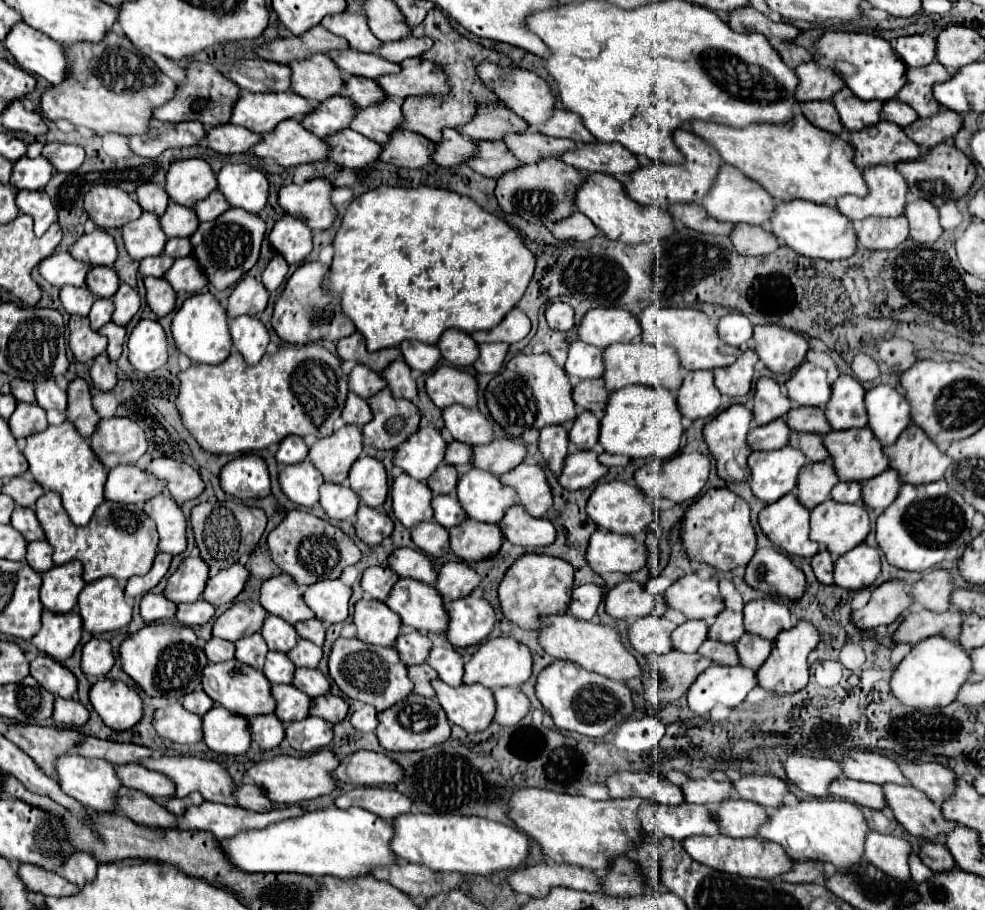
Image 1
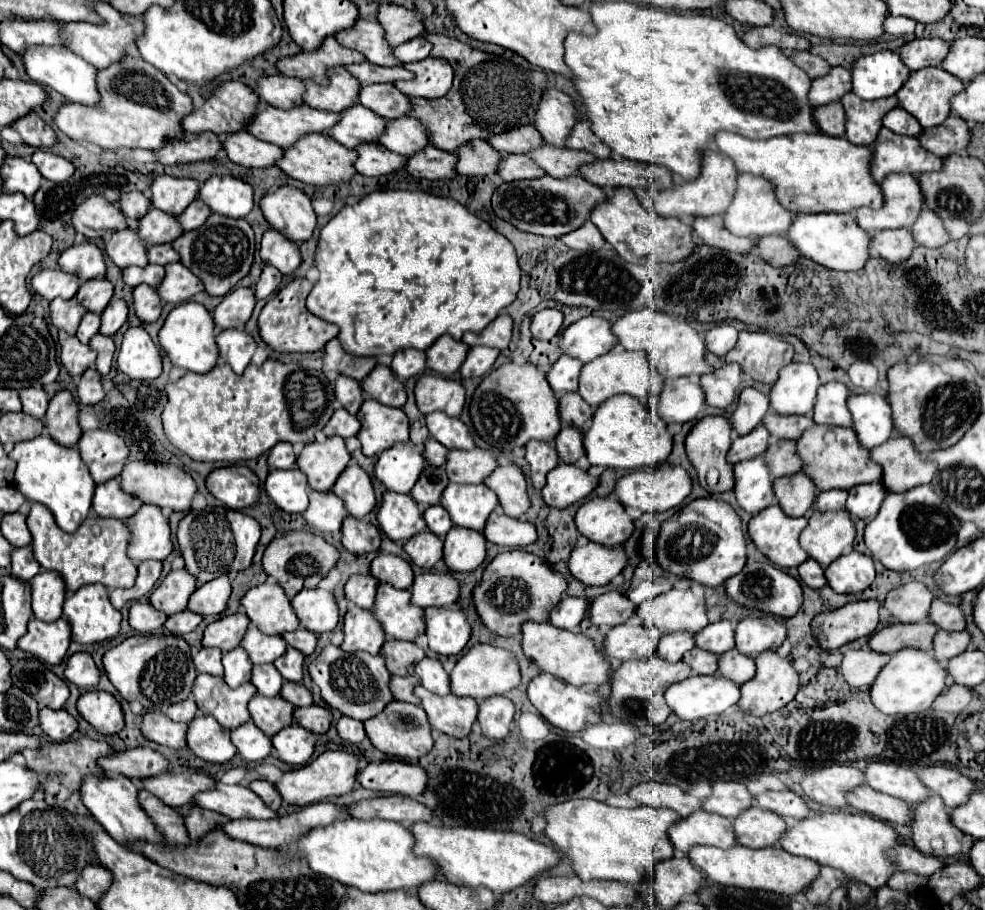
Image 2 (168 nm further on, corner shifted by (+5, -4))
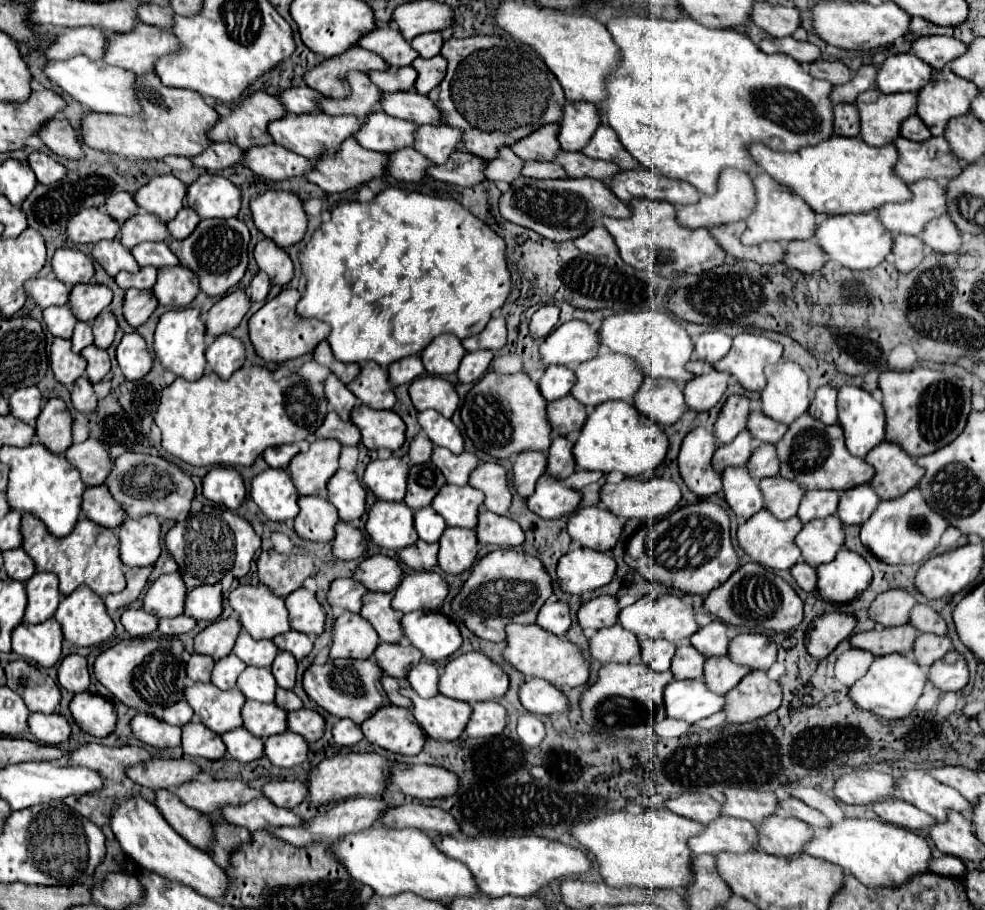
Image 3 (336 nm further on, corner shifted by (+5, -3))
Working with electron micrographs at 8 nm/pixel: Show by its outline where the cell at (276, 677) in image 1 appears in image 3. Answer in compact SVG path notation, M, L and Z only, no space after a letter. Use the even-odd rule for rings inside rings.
M247 667L237 679L237 687L241 693L245 693L247 699L255 699L261 703L273 703L277 683L275 683L271 669Z

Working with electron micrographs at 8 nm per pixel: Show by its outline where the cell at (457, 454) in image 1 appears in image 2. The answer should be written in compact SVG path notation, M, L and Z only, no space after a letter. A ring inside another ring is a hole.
M429 438L425 442L425 458L431 466L445 466L447 454L449 454L449 450L443 444L435 442L435 438Z

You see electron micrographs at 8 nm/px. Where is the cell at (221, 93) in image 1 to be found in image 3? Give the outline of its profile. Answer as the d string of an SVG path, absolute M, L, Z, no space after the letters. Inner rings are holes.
M257 91L257 93L253 93L251 97L239 101L239 103L233 107L231 115L221 117L221 119L215 123L215 129L209 131L209 139L211 139L211 141L227 141L227 143L231 143L231 145L241 147L243 151L247 151L247 149L251 149L251 147L257 147L257 145L269 145L269 143L273 143L269 131L267 131L269 123L271 123L271 121L277 121L277 119L281 119L281 117L285 117L285 115L287 115L287 111L283 109L283 105L281 105L281 101L279 101L277 97L271 97L271 95L267 95L267 93Z

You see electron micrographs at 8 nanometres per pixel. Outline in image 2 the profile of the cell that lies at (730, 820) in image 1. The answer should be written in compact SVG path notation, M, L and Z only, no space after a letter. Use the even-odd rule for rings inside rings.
M753 806L733 818L733 828L741 846L767 848L777 844L781 834L787 830L787 824L779 814Z

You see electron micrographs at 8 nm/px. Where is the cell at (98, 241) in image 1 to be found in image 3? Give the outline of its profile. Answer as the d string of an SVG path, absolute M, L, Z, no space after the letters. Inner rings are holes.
M57 249L51 265L53 265L55 279L67 285L89 283L95 273L93 261L77 249Z

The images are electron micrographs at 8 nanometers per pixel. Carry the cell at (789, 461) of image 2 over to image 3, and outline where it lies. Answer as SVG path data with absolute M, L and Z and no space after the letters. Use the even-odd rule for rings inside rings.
M761 443L755 447L755 451L749 457L749 473L755 479L763 477L775 477L779 473L779 459L775 453L775 445Z

